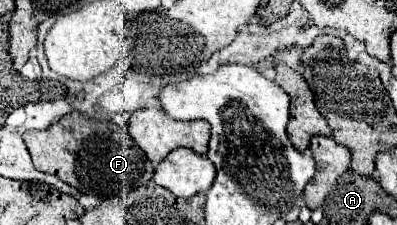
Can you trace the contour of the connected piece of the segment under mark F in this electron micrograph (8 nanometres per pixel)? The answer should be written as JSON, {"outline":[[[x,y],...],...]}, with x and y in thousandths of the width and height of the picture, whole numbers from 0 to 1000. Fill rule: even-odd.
{"outline":[[[204,498],[159,516],[118,578],[63,587],[58,622],[93,756],[144,773],[144,791],[209,862],[275,880],[365,827],[385,791],[385,729],[335,640],[320,578],[285,542],[229,533]]]}

